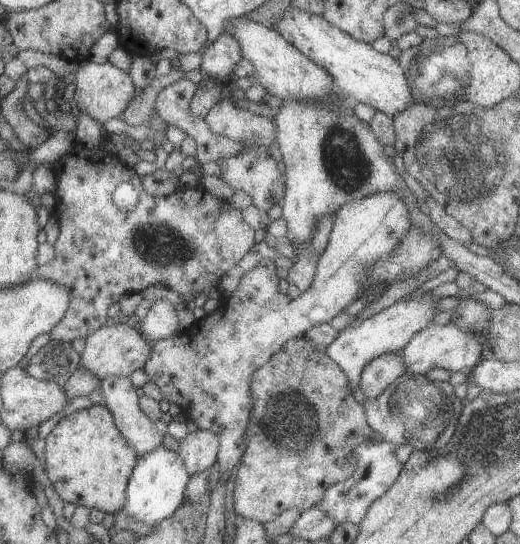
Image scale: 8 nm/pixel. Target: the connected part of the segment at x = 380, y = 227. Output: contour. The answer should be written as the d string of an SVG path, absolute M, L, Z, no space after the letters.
M395 191L372 194L358 201L346 202L336 212L327 248L318 260L311 286L300 296L293 299L288 294L281 293L280 278L275 273L275 268L259 264L244 272L236 291L224 295L215 311L197 319L187 330L152 344L151 356L143 370L149 381L159 386L165 400L179 405L186 417L193 420L199 429L219 436L217 460L220 464L221 479L225 481L230 477L232 468L239 464L246 450L246 430L254 407L251 386L253 373L267 364L271 355L281 350L288 340L305 336L312 326L329 323L339 312L343 312L357 300L362 289L362 278L368 275L370 266L387 256L411 225L408 204Z

